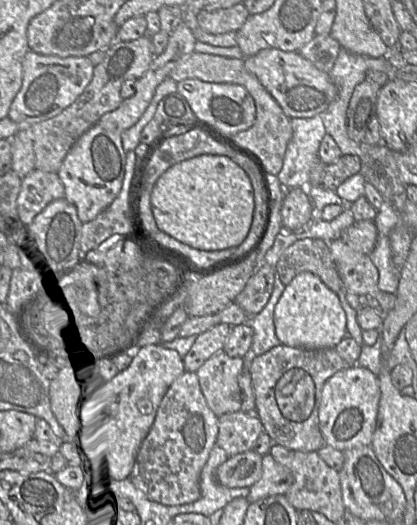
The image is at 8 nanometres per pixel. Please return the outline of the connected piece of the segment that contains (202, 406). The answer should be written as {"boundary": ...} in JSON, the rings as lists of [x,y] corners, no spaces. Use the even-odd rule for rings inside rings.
{"boundary":[[[184,372],[170,385],[158,407],[152,427],[138,450],[128,478],[130,485],[142,491],[148,500],[165,506],[184,505],[197,501],[201,497],[201,472],[216,444],[217,435],[218,417],[208,407],[196,373]]]}

